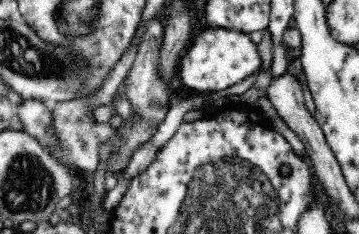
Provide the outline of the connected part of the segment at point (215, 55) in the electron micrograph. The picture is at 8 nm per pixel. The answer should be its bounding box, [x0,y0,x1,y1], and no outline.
[178,27,261,93]

